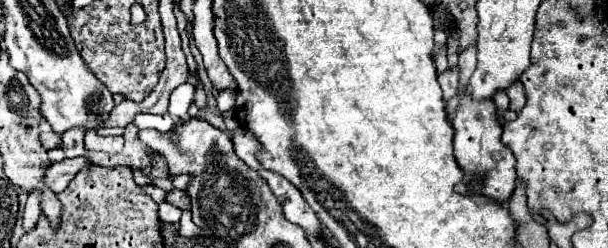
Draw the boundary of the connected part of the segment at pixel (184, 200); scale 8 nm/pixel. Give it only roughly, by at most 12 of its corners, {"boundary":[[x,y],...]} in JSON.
{"boundary":[[172,189],[166,201],[178,209],[190,209],[190,197],[186,191]]}

